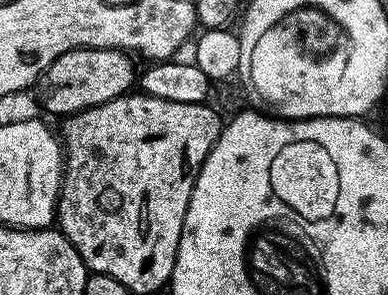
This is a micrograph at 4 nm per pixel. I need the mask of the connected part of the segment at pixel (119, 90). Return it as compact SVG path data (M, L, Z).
M70 50L65 52L49 68L33 87L33 94L51 114L78 116L83 110L105 104L128 93L136 85L137 70L132 55L126 50Z

